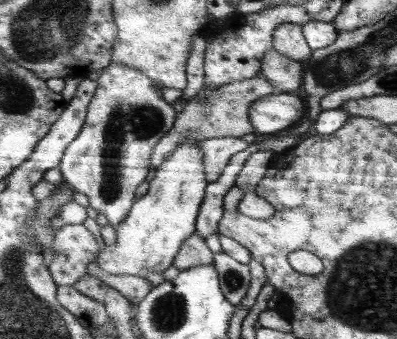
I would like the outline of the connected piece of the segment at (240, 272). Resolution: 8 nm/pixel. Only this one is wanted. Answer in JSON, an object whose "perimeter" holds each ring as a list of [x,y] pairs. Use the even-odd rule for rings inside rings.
{"perimeter":[[[226,253],[213,255],[213,264],[217,269],[220,289],[224,297],[234,306],[238,306],[250,289],[251,273],[247,264],[230,258]]]}

